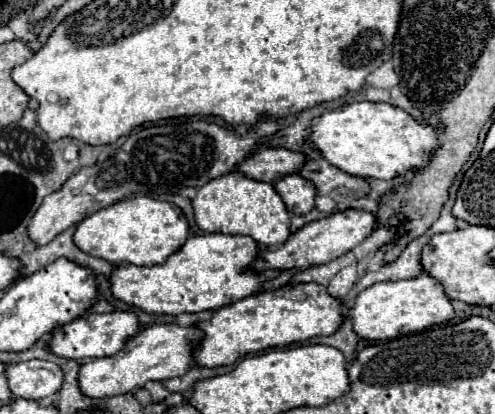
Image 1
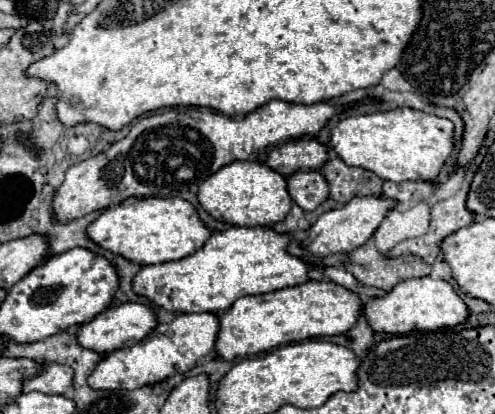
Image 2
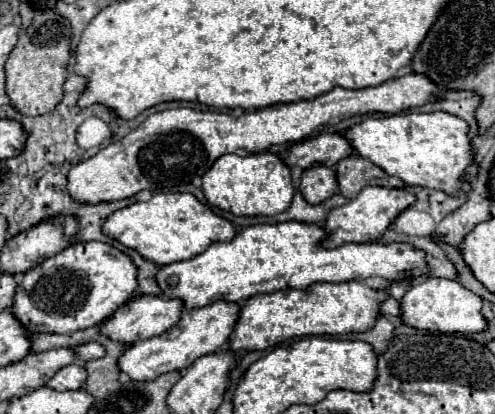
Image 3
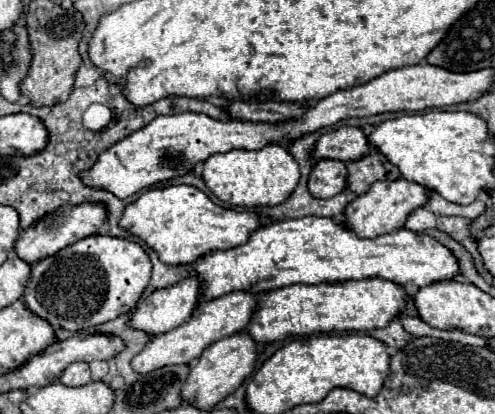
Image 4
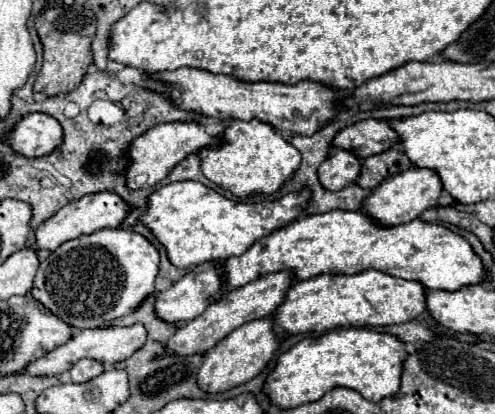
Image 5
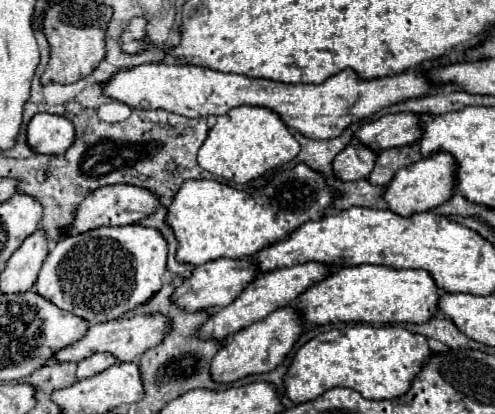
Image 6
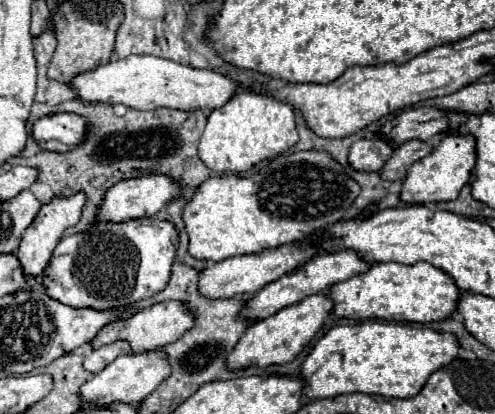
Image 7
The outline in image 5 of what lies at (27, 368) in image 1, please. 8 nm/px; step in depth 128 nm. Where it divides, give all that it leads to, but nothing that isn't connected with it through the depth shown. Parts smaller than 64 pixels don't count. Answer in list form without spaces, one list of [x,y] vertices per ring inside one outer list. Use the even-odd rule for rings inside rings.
[[[82,358],[72,366],[70,376],[72,376],[72,382],[88,382],[88,380],[96,378],[102,372],[104,372],[104,364],[102,362],[90,360],[90,358]]]

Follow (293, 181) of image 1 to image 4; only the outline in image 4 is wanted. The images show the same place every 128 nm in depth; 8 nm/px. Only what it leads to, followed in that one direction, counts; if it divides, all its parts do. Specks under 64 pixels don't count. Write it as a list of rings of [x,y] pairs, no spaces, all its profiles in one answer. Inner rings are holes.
[[[320,160],[308,180],[308,188],[316,198],[332,198],[348,184],[346,164],[340,160]]]

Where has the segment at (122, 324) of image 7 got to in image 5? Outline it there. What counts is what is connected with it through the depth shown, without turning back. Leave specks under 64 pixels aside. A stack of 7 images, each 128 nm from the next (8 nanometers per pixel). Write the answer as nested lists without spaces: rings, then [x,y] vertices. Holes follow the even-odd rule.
[[[142,324],[132,326],[108,326],[108,328],[92,328],[92,330],[80,330],[76,336],[72,336],[66,344],[54,348],[46,356],[32,362],[24,372],[30,376],[58,376],[66,370],[70,370],[80,358],[94,358],[106,364],[116,364],[126,358],[130,358],[136,350],[140,350],[146,342],[146,328]]]

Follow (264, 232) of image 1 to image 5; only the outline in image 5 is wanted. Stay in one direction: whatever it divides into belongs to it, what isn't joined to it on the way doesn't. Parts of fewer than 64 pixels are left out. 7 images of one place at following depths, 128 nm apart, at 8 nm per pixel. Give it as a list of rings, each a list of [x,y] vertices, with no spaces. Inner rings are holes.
[[[232,120],[222,132],[222,146],[212,148],[202,158],[202,172],[214,184],[244,198],[250,194],[272,194],[292,178],[300,166],[300,152],[286,142],[274,126],[262,120]]]

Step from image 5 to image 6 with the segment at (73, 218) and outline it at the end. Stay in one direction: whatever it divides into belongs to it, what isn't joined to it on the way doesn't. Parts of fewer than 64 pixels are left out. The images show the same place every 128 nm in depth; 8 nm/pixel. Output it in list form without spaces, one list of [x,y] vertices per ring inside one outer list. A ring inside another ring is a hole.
[[[114,184],[114,186],[104,186],[92,192],[92,196],[86,196],[76,210],[76,224],[68,228],[68,234],[80,234],[92,228],[100,226],[124,226],[124,224],[136,224],[150,216],[156,208],[160,206],[158,196],[142,186],[130,186],[130,184]]]

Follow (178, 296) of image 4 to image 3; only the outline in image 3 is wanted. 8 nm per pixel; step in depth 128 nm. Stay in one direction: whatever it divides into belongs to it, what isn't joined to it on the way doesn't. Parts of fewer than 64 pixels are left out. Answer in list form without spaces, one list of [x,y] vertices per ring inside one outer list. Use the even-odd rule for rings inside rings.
[[[138,296],[128,300],[124,306],[120,306],[112,318],[108,318],[100,328],[106,336],[118,340],[118,342],[128,342],[134,344],[136,340],[160,336],[172,326],[178,324],[180,312],[184,310],[184,302],[180,298],[160,298],[160,296]]]

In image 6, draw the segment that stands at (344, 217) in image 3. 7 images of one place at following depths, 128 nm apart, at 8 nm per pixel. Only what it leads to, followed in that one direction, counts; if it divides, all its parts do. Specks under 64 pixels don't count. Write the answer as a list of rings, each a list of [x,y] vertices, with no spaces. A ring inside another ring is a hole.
[[[440,150],[434,152],[432,156],[418,160],[416,164],[400,168],[394,180],[388,184],[384,200],[388,202],[388,208],[392,212],[398,212],[400,216],[410,216],[412,212],[426,212],[450,200],[454,194],[454,186],[456,186],[456,160],[450,152]]]

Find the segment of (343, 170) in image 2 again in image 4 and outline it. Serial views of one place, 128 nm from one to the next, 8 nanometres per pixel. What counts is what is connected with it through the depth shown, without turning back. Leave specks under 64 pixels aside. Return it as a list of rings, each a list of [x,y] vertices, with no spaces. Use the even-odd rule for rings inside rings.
[[[372,152],[360,160],[348,162],[348,190],[356,194],[368,192],[376,180],[396,180],[400,170],[388,162],[380,152]]]

